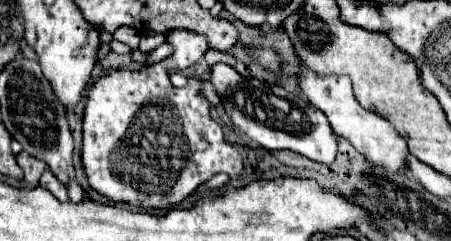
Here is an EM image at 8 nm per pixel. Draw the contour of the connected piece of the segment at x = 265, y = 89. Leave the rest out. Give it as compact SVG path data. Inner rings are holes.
M215 64L211 68L211 82L223 98L223 106L231 116L237 130L245 132L251 140L257 140L267 150L293 150L309 160L331 164L337 156L337 138L331 132L327 116L313 108L305 100L297 100L295 94L281 86L265 84L257 78L243 78L227 64Z

